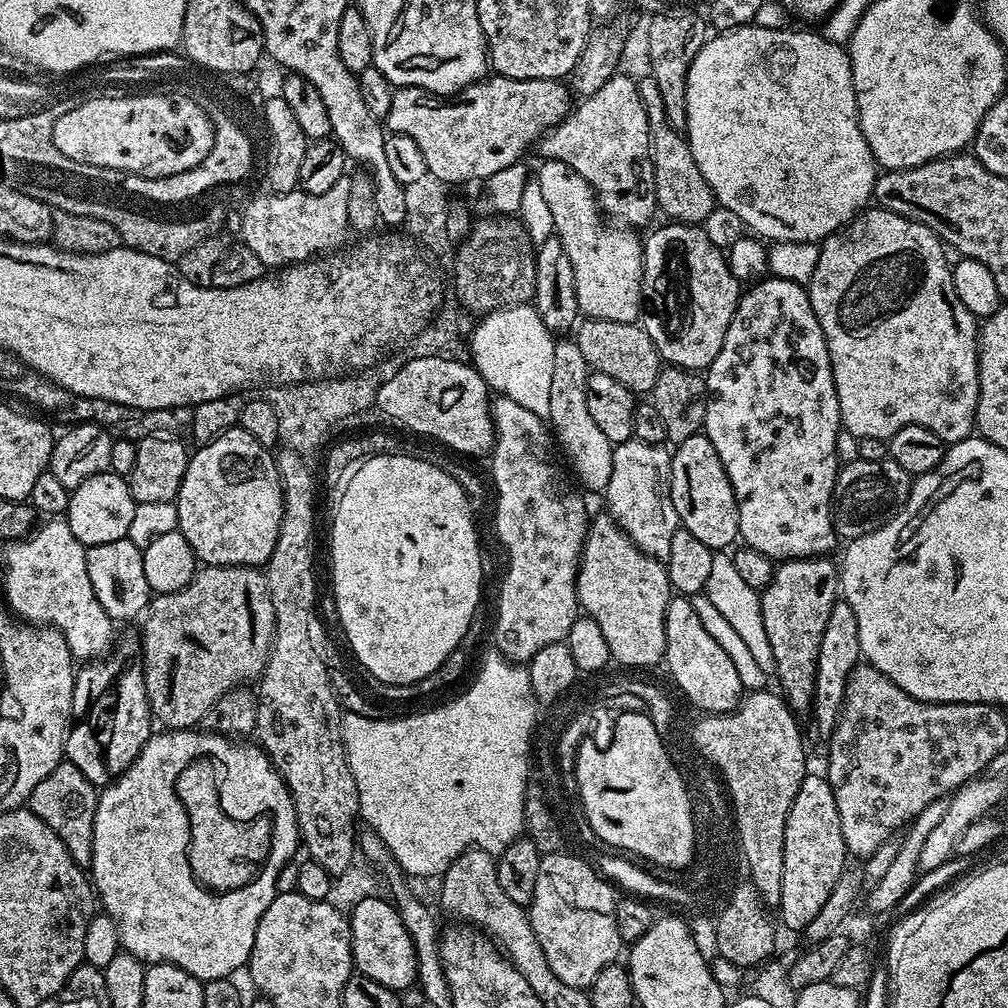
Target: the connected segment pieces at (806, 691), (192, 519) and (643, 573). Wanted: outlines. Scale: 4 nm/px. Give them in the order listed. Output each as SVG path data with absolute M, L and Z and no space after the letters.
M808 556L804 560L785 560L773 571L770 586L760 592L762 622L766 622L766 638L770 638L770 650L774 650L775 679L780 679L779 691L789 708L797 714L807 713L816 693L816 663L822 646L822 634L826 622L830 622L830 610L838 599L840 569L837 561L822 556Z
M239 426L226 430L208 445L202 445L189 455L188 469L176 499L176 526L190 542L197 561L204 566L242 566L260 568L274 554L284 513L282 482L276 469L276 457L263 448Z
M607 514L589 523L576 575L576 593L581 609L598 622L615 663L648 668L664 660L666 610L674 595L668 569L647 556Z

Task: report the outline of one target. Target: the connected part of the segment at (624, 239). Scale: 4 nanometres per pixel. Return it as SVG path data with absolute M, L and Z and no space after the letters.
M544 160L541 165L540 171L537 171L534 177L541 183L543 197L551 211L554 235L561 240L574 268L574 286L577 290L579 311L593 320L637 323L642 316L644 298L640 289L640 283L644 281L644 246L641 237L627 227L606 222L600 203L596 200L596 191L586 182L586 178L582 178L582 174L570 170L566 162Z

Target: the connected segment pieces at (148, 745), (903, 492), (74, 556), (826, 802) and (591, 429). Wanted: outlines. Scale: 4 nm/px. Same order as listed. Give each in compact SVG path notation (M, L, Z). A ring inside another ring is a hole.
M177 728L157 731L148 737L132 765L99 793L94 814L94 854L90 865L90 880L99 907L116 923L121 949L134 954L134 958L143 960L145 965L177 964L195 980L203 982L231 977L236 974L232 972L239 968L241 971L252 957L258 922L262 914L266 914L266 906L270 906L278 894L278 874L282 874L282 866L293 863L295 856L292 855L296 848L298 852L302 841L292 795L280 771L272 767L272 760L263 748L248 743L252 742L237 742L219 732L207 730ZM201 758L232 758L232 768L236 774L240 774L238 778L246 780L246 784L260 784L260 789L264 791L264 809L272 816L270 858L266 858L262 870L247 888L217 894L200 887L193 876L192 864L188 858L192 821L183 802L176 797L176 780L182 770Z
M891 458L882 462L855 460L837 471L836 485L832 491L832 524L837 537L845 541L857 540L874 530L878 530L900 513L900 508L908 501L912 492L914 477L898 462Z
M52 518L44 523L48 524L41 523L24 539L5 547L3 599L21 621L58 629L77 661L103 657L114 644L114 622L90 586L86 547L74 536L67 519Z
M809 774L805 776L802 786L794 798L794 806L790 806L790 814L786 818L784 861L782 862L782 894L780 895L780 907L778 909L778 915L780 915L780 919L778 920L781 925L797 930L804 930L807 929L810 922L814 922L814 914L818 914L818 910L822 910L822 902L826 902L826 898L830 898L830 890L834 890L834 882L838 882L842 870L846 867L846 859L844 860L844 856L846 857L846 849L844 847L844 839L842 838L842 822L838 818L838 802L834 798L834 790L823 775L815 776L815 774Z
M559 339L554 346L554 363L550 387L550 410L547 418L550 430L565 465L581 489L603 493L613 473L613 447L606 434L595 425L586 403L586 386L590 369L575 339Z

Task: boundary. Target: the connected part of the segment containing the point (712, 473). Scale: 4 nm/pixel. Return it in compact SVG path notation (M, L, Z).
M697 434L675 445L671 458L670 498L680 519L680 527L690 530L694 538L710 549L731 549L740 534L738 504L730 478L722 466L722 458L718 458L718 450L714 450L708 436Z

